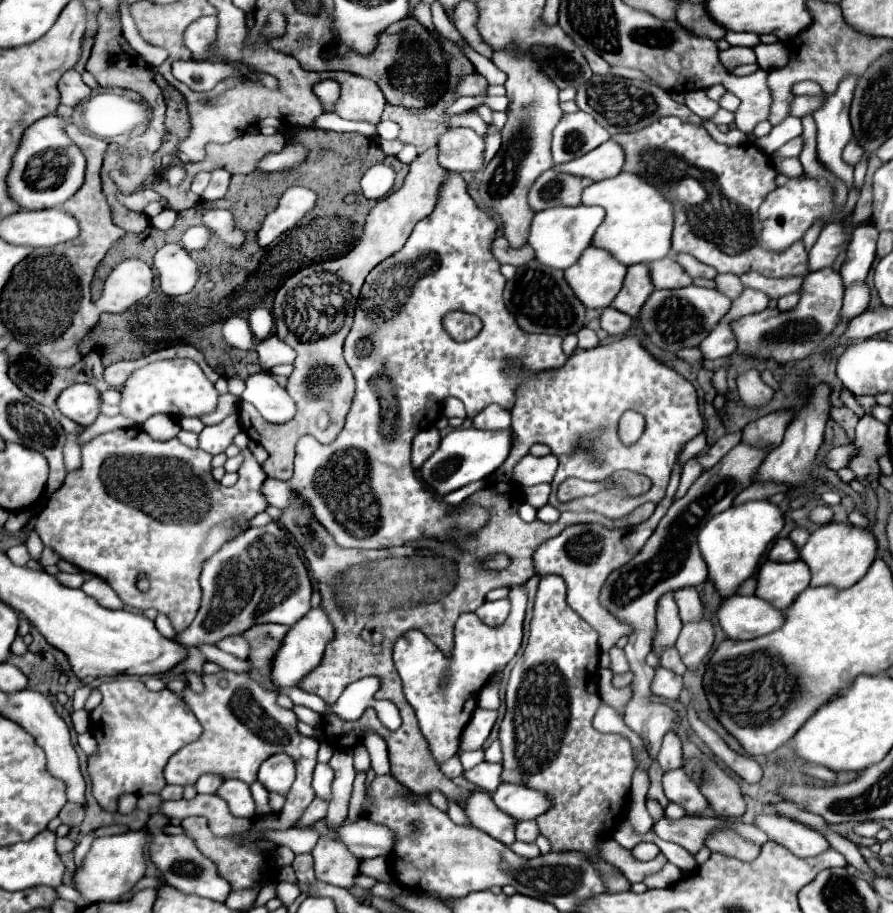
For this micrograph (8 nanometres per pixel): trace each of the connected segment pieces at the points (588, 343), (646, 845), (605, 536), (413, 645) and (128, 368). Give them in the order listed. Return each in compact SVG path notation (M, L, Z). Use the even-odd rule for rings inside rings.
M582 328L580 330L580 334L576 334L578 336L578 348L582 348L582 350L588 350L588 348L596 348L598 344L600 344L600 340L598 340L598 336L596 336L596 332L594 330L590 330L590 328Z
M642 842L642 844L634 846L630 852L632 852L632 856L634 856L636 860L648 862L648 860L652 860L652 858L658 856L658 846L652 844L652 842Z
M676 464L674 472L672 472L672 478L670 478L670 484L668 484L666 498L656 506L656 512L646 522L642 522L640 526L636 526L632 530L608 530L608 528L604 528L600 524L568 526L566 530L562 530L560 536L540 544L536 554L534 554L536 575L540 578L546 576L546 574L562 576L562 580L566 582L566 602L568 602L568 606L574 612L578 612L590 626L594 626L600 632L600 648L602 648L602 652L608 652L618 642L620 636L632 634L632 628L628 624L624 626L622 622L618 622L606 608L600 606L600 602L598 602L600 588L606 582L608 574L612 570L624 566L626 562L630 562L632 556L636 556L638 550L646 544L646 540L652 536L658 522L662 520L662 516L666 514L666 510L674 502L674 494L678 490L678 480L680 480L680 468Z
M514 586L510 588L508 598L512 609L500 626L482 624L474 612L460 614L454 626L454 650L450 656L440 652L420 630L408 630L394 644L394 664L404 684L404 696L414 708L420 732L424 734L432 758L438 764L456 754L462 730L478 706L478 690L494 672L500 672L520 648L528 601L526 590L522 586Z
M142 358L136 360L136 362L118 362L118 364L112 364L104 370L104 380L112 386L112 388L122 388L122 384L128 380L128 376L136 370L144 366Z

